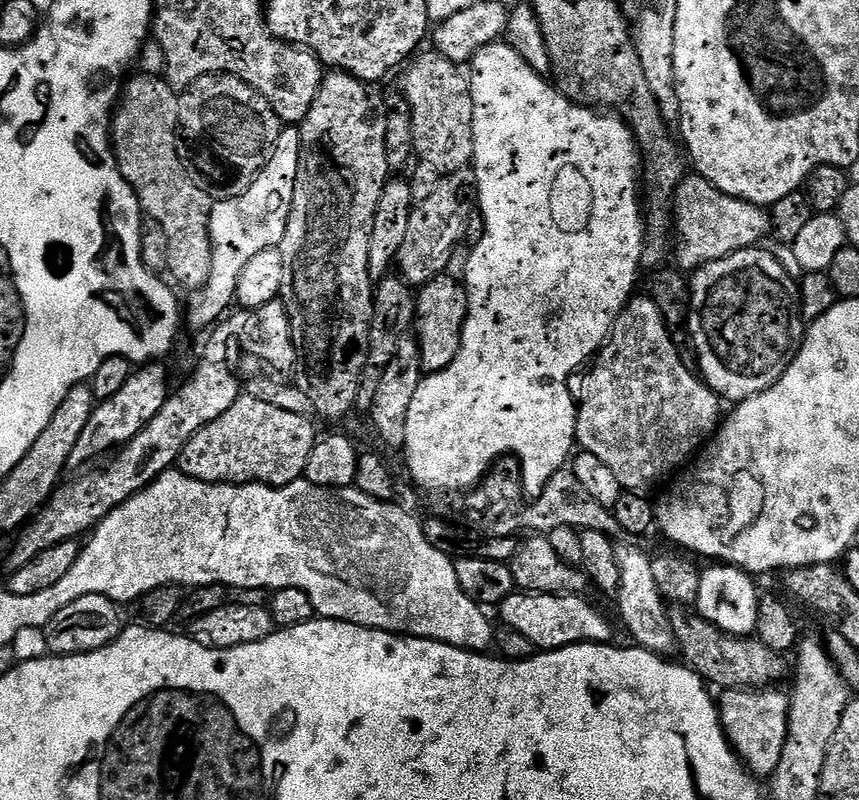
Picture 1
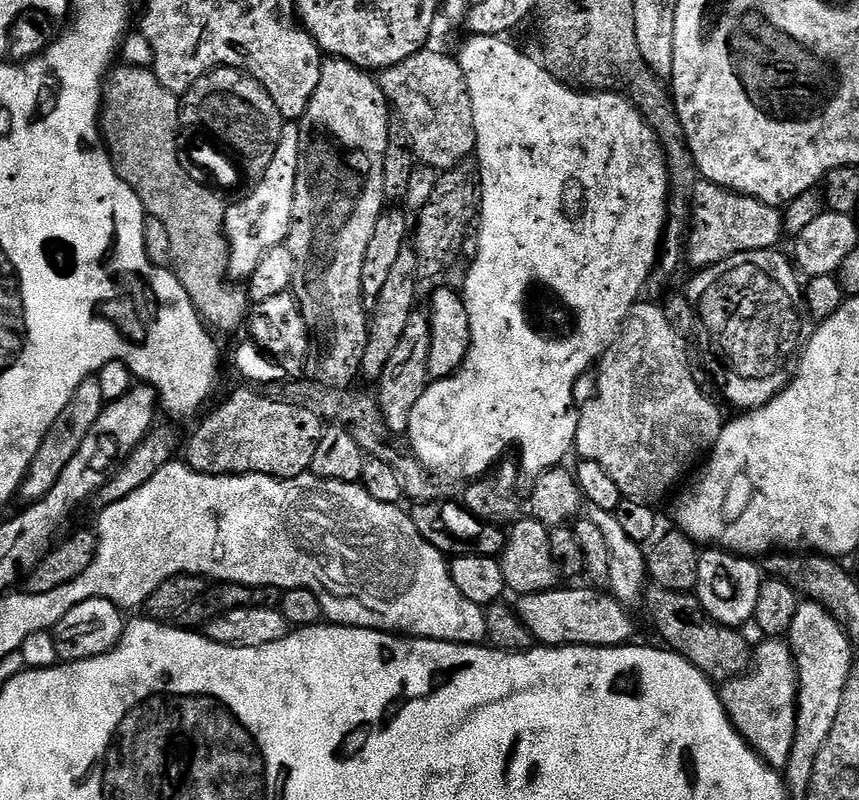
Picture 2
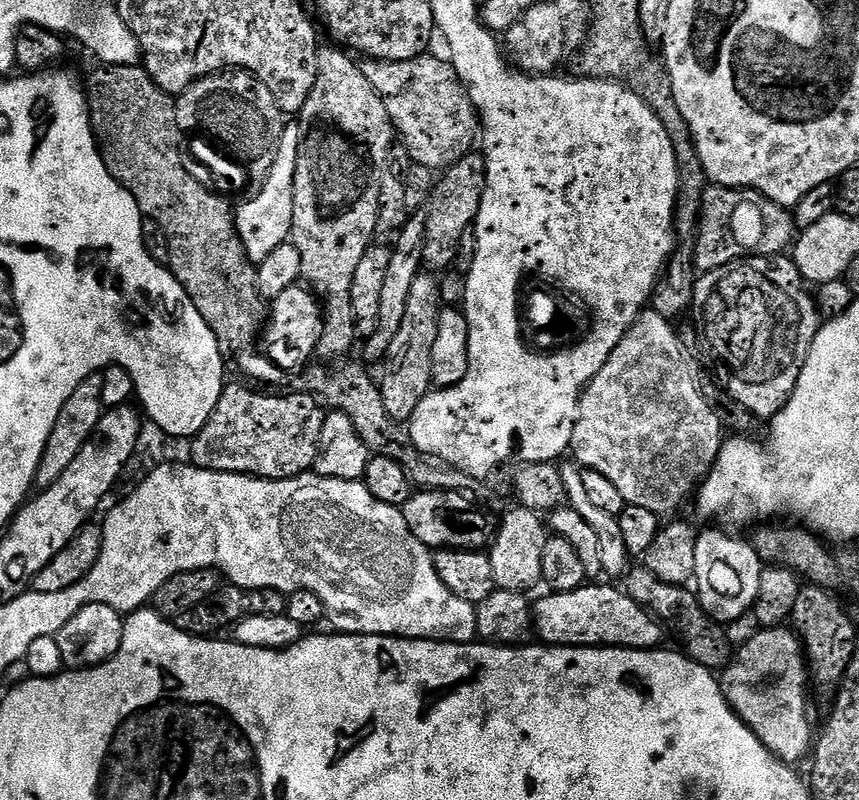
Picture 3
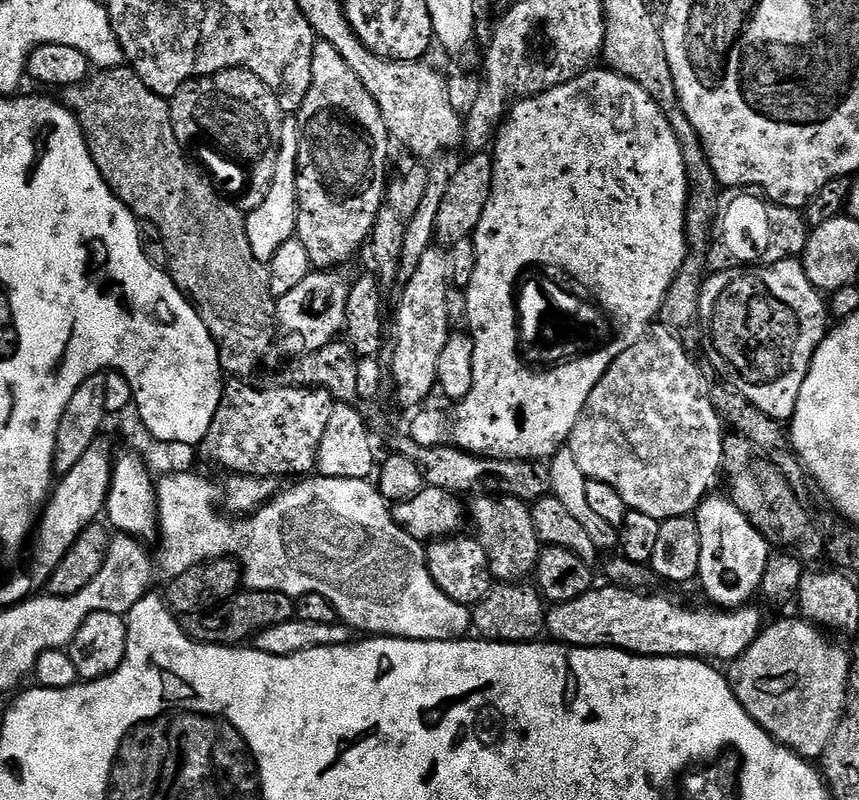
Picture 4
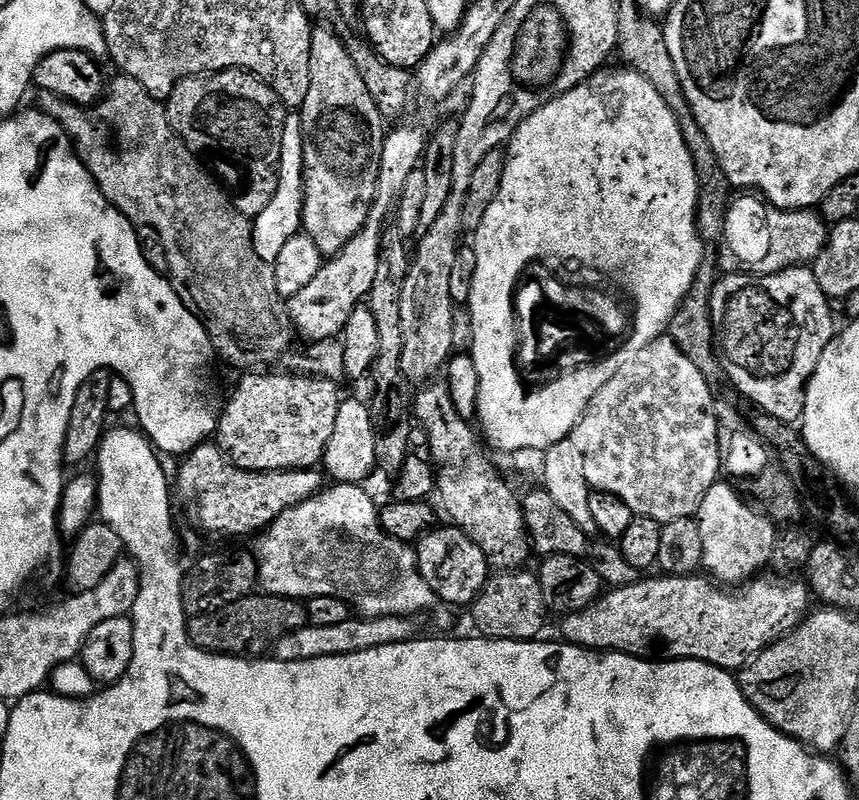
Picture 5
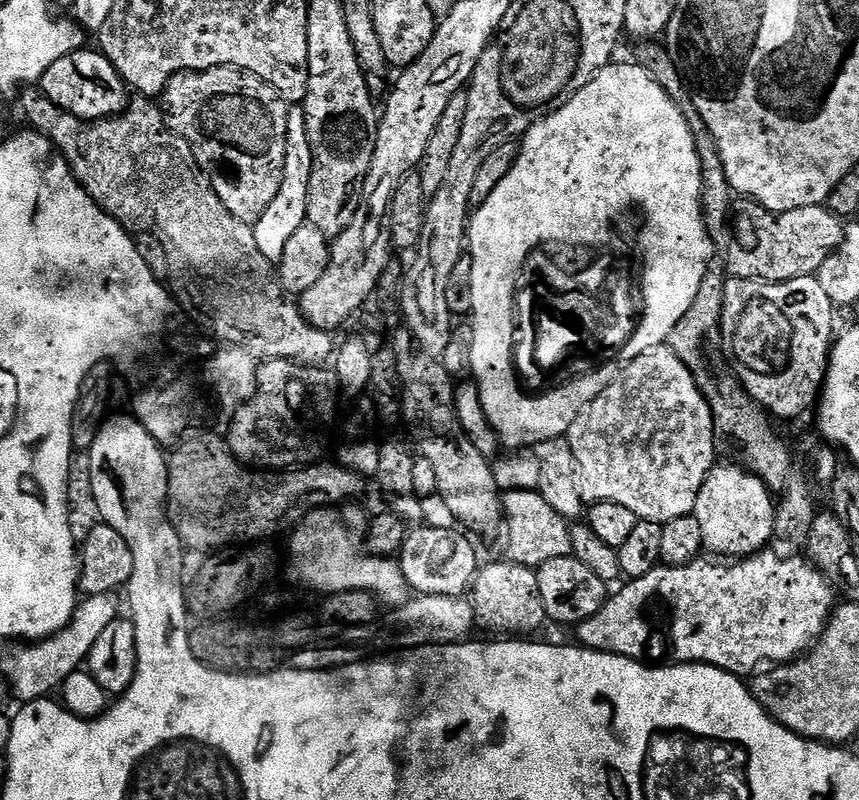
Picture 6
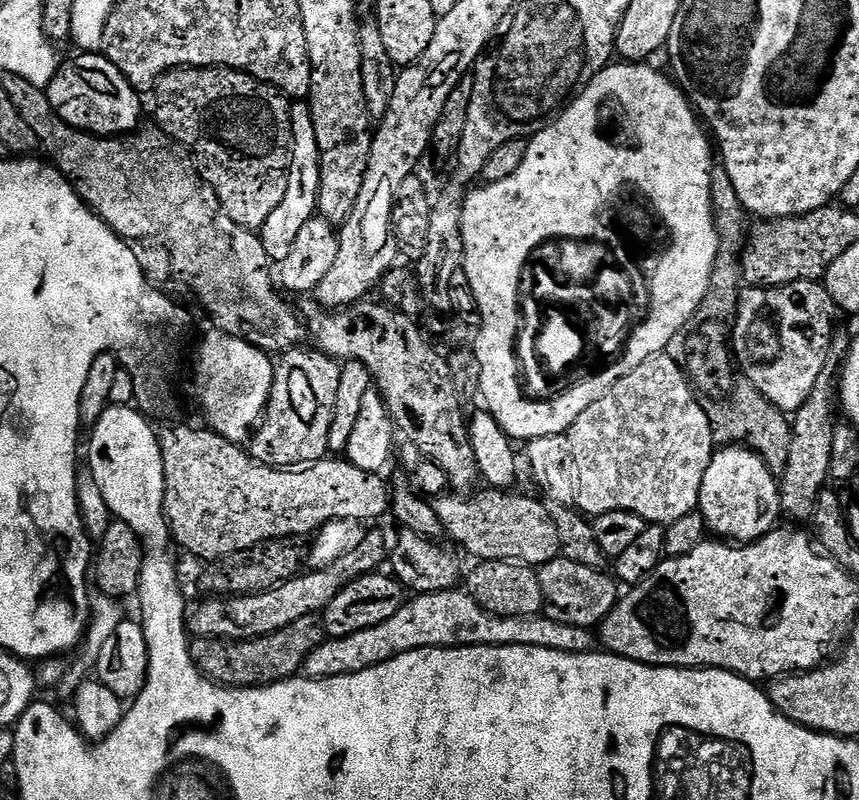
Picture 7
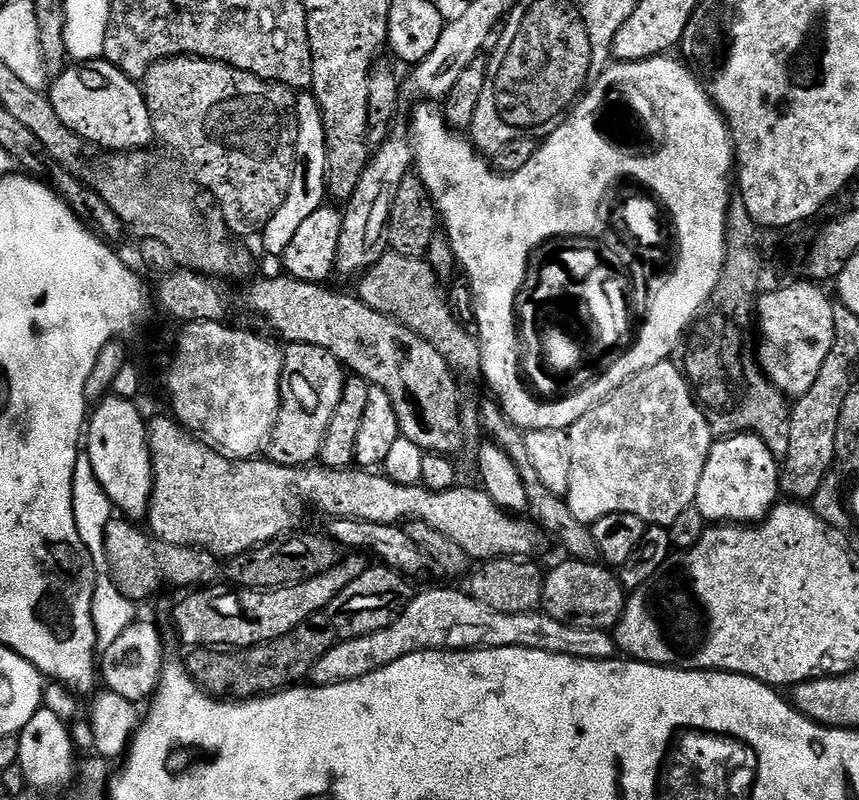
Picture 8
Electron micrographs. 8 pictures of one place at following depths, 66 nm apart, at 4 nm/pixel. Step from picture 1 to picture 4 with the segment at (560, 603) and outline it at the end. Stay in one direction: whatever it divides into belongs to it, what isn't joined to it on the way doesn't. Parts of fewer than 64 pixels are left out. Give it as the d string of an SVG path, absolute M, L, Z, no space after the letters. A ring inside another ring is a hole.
M593 587L582 598L574 598L574 602L551 605L546 612L547 635L573 648L617 648L631 656L690 656L709 662L738 659L760 635L760 612L753 606L735 610L691 608L688 604L675 604L668 596L603 587Z

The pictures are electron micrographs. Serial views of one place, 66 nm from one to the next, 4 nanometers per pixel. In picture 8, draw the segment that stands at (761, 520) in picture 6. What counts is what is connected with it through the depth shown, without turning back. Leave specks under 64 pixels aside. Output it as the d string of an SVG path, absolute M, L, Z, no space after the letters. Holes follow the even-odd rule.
M751 434L717 439L706 458L702 478L694 507L708 522L755 525L768 517L781 495L778 457L770 454L766 442Z

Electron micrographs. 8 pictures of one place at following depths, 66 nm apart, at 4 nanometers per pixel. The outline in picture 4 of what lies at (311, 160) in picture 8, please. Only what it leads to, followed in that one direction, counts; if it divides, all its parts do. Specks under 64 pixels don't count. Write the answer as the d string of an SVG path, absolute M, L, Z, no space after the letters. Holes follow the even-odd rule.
M292 118L285 119L274 182L262 206L251 209L246 216L246 238L250 238L250 250L254 250L254 258L265 262L272 260L274 254L278 254L278 246L282 246L282 242L293 239L296 234L296 199L298 198L296 163L299 141L300 129L297 121Z

